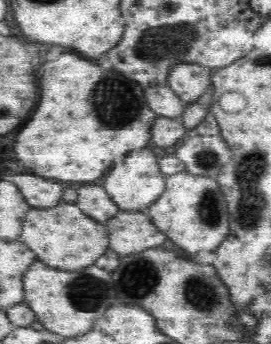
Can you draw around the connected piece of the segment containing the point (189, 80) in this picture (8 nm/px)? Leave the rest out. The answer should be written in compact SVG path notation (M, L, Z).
M173 62L168 67L167 85L184 103L195 101L212 89L210 68L193 62Z

